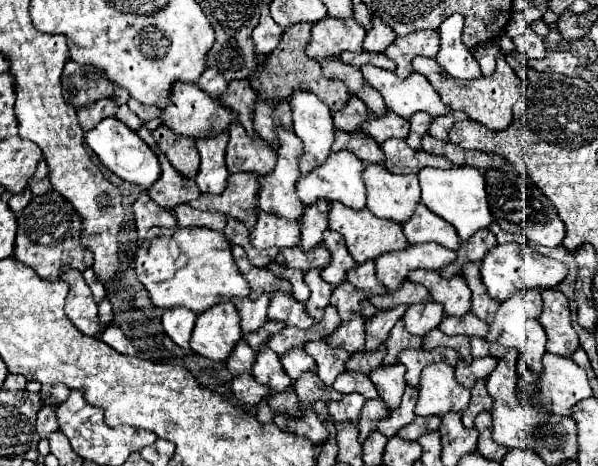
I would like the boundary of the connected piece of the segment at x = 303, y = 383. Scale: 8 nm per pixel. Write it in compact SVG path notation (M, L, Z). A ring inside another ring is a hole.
M316 372L302 374L302 378L298 378L294 382L294 390L296 390L298 400L300 400L300 412L306 412L308 406L312 406L318 400L322 400L322 402L342 400L342 394L336 392L334 388L326 388Z

